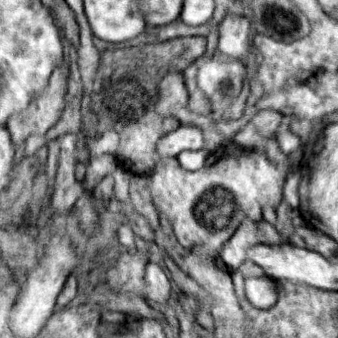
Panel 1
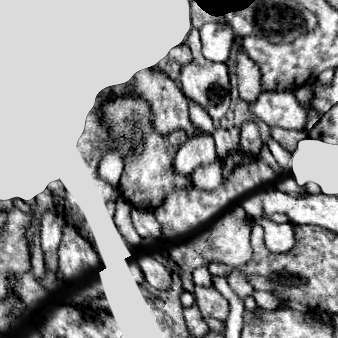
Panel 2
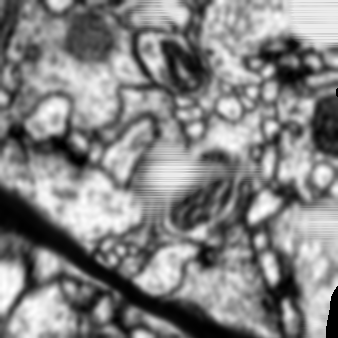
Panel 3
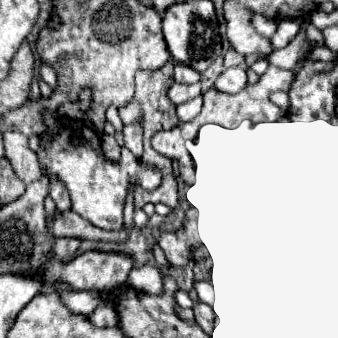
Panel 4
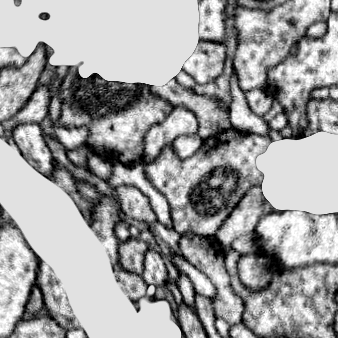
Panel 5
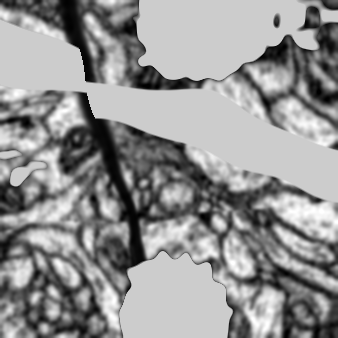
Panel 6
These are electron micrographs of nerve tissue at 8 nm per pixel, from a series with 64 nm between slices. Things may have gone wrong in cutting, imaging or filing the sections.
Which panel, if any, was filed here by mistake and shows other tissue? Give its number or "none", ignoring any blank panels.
6

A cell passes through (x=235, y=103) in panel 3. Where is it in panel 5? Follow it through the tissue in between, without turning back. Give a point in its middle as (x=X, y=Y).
(x=260, y=102)

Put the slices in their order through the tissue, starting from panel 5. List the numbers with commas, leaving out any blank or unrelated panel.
5, 1, 2, 4, 3

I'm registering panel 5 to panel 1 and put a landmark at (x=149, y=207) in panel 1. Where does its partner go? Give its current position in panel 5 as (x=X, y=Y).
(x=145, y=201)

